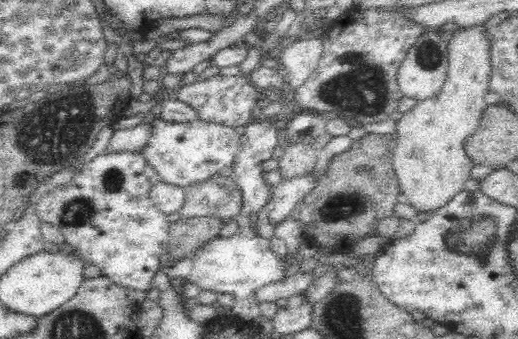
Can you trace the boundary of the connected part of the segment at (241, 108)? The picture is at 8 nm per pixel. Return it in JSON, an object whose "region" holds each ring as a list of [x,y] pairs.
{"region":[[[213,75],[203,81],[195,80],[184,87],[178,88],[177,99],[188,103],[198,112],[198,118],[221,123],[229,127],[246,127],[249,119],[253,119],[258,114],[260,100],[259,89],[255,87],[247,75]]]}

